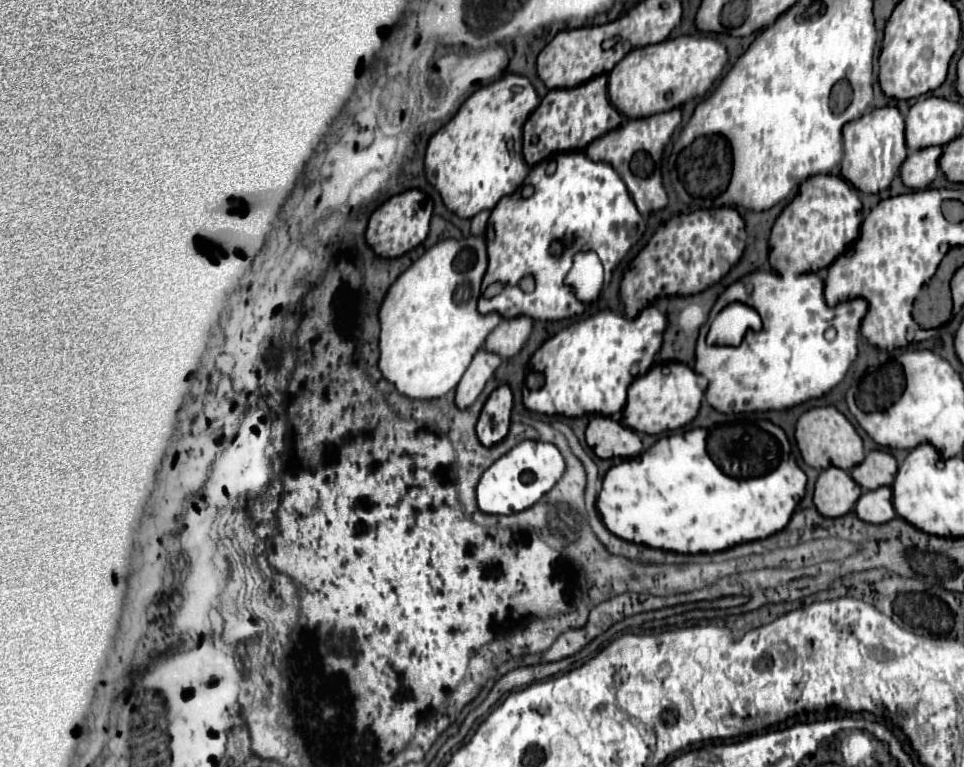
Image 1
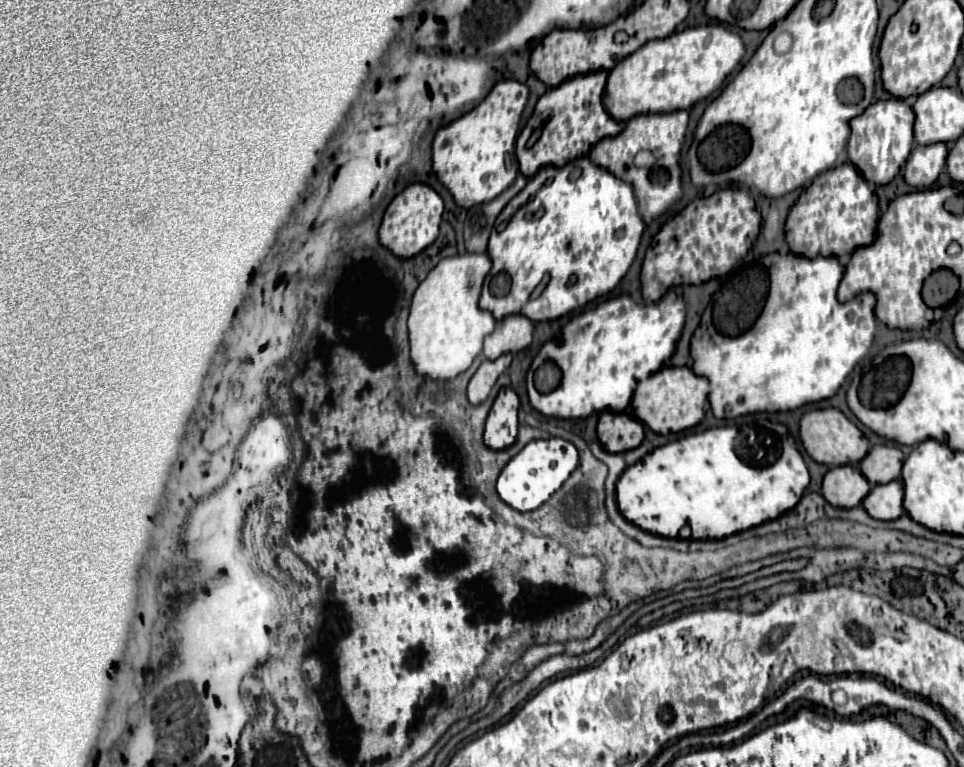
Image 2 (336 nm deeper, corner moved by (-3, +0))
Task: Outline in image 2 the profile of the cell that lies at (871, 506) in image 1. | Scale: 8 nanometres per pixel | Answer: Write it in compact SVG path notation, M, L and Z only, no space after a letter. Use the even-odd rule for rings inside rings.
M892 480L888 484L874 486L864 498L862 506L876 520L896 520L904 514L902 508L902 482Z

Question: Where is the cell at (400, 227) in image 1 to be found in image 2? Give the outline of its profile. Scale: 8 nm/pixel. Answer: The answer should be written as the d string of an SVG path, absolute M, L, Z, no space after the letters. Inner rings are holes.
M410 184L404 192L400 192L386 208L384 220L380 226L380 242L398 258L412 258L428 248L436 236L442 220L444 202L442 198L426 184Z

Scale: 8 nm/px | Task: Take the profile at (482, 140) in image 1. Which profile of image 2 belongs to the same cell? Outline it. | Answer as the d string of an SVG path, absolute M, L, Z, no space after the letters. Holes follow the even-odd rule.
M516 80L498 82L490 94L468 114L438 130L432 142L434 172L450 190L456 204L472 208L494 200L518 174L514 144L520 128L520 116L528 100L528 88Z

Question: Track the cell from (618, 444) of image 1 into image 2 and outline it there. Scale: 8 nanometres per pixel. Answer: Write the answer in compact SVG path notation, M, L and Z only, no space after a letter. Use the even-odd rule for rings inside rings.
M604 412L598 420L598 440L608 452L622 454L640 446L644 440L644 426L628 414Z

